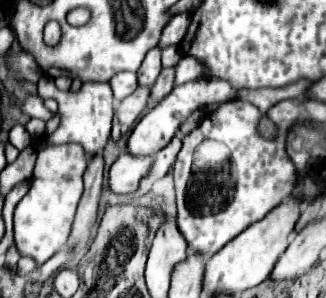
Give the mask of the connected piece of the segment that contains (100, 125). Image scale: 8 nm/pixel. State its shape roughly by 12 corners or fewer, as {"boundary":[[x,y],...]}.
{"boundary":[[48,76],[38,94],[54,98],[62,122],[40,138],[38,150],[80,144],[88,156],[110,140],[112,90],[84,82],[60,92]]}

